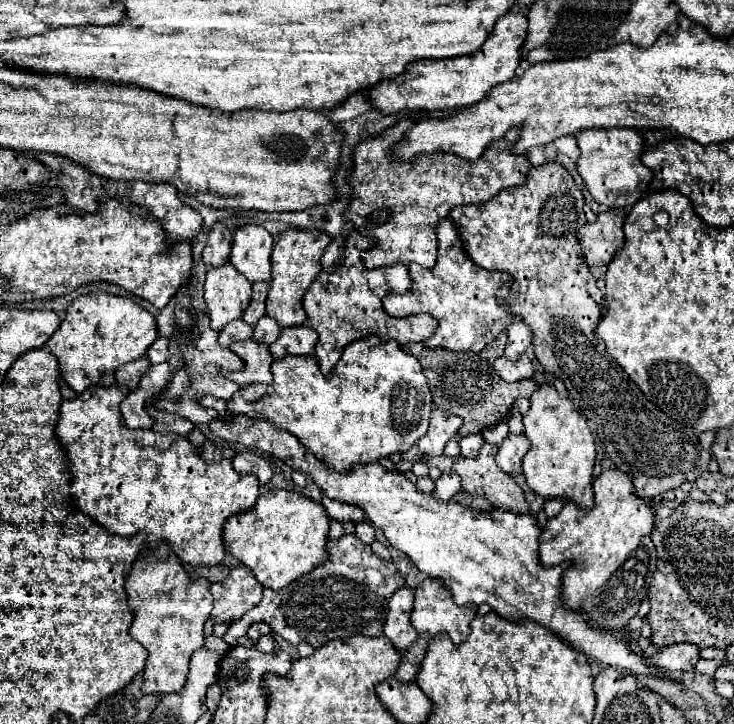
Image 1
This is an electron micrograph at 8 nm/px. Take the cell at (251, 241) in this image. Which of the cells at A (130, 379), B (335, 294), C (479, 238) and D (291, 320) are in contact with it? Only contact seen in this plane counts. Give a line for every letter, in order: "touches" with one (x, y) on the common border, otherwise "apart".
A: apart
B: apart
C: apart
D: touches (270, 260)

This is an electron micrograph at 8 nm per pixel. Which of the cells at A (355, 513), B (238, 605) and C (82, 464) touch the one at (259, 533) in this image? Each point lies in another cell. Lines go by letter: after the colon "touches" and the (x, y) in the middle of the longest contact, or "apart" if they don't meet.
A: touches (325, 511)
B: touches (252, 575)
C: touches (234, 515)

